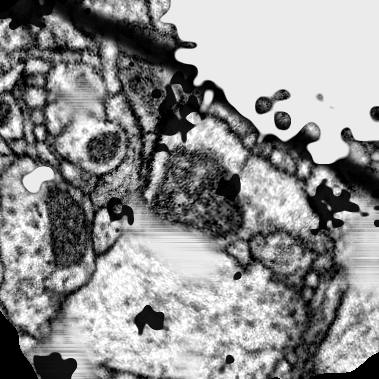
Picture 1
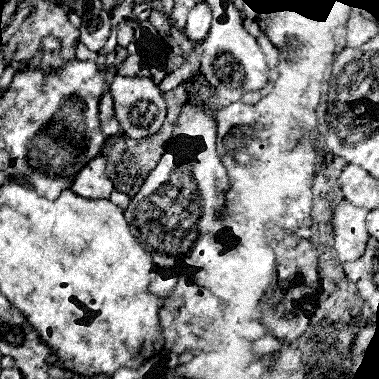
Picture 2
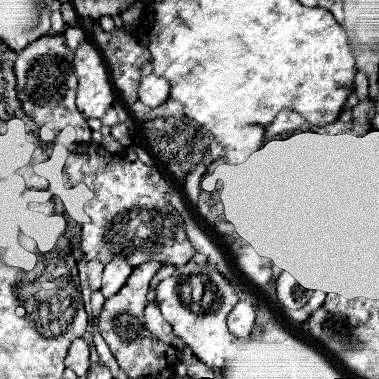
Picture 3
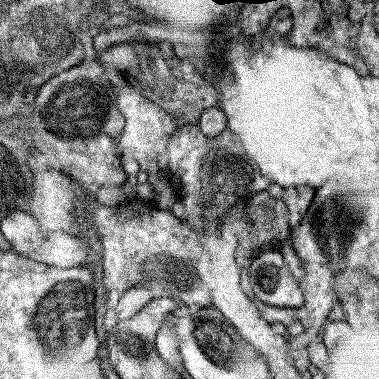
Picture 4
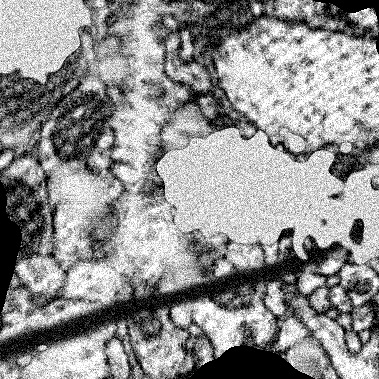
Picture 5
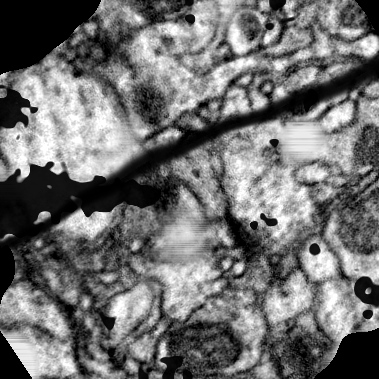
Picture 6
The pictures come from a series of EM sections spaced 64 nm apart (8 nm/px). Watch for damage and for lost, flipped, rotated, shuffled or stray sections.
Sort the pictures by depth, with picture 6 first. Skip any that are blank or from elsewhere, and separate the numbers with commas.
6, 5, 4, 3, 2, 1

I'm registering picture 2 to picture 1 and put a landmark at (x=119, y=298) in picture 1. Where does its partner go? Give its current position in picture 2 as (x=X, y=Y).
(x=54, y=234)

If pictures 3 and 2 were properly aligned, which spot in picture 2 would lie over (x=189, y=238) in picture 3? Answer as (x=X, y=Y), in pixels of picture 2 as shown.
(x=215, y=120)

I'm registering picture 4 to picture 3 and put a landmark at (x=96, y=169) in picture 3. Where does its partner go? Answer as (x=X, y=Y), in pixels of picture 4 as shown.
(x=124, y=216)

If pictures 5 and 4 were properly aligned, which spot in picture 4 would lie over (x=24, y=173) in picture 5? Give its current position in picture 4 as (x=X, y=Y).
(x=11, y=140)

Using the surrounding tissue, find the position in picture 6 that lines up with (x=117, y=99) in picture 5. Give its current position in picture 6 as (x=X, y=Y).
(x=161, y=327)

